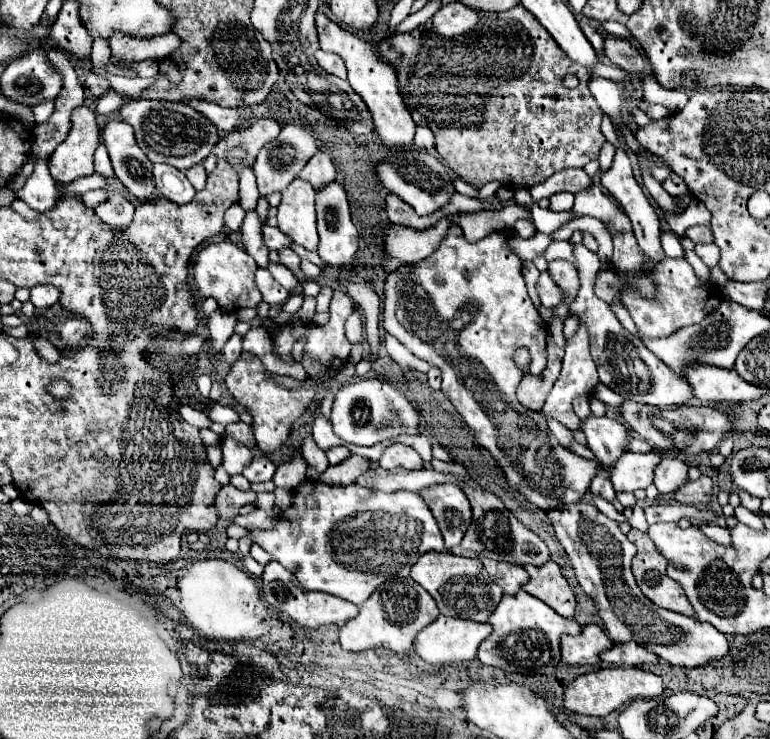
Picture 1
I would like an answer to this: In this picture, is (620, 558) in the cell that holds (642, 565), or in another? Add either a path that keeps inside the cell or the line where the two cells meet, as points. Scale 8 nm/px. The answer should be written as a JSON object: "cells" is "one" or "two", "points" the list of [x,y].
{"cells":"two","points":[[627,535],[629,541],[637,546],[636,555],[632,560],[632,572],[639,589],[657,607],[673,611]]}

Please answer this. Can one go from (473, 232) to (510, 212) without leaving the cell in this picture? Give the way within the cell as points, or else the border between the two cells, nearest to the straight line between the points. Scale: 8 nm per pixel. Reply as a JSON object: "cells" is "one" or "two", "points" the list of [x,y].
{"cells":"one","points":[[491,222]]}

